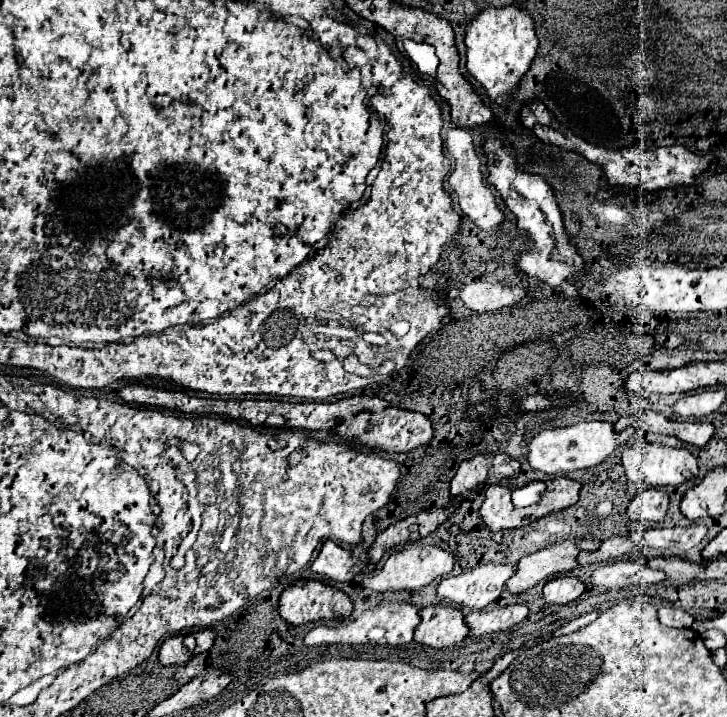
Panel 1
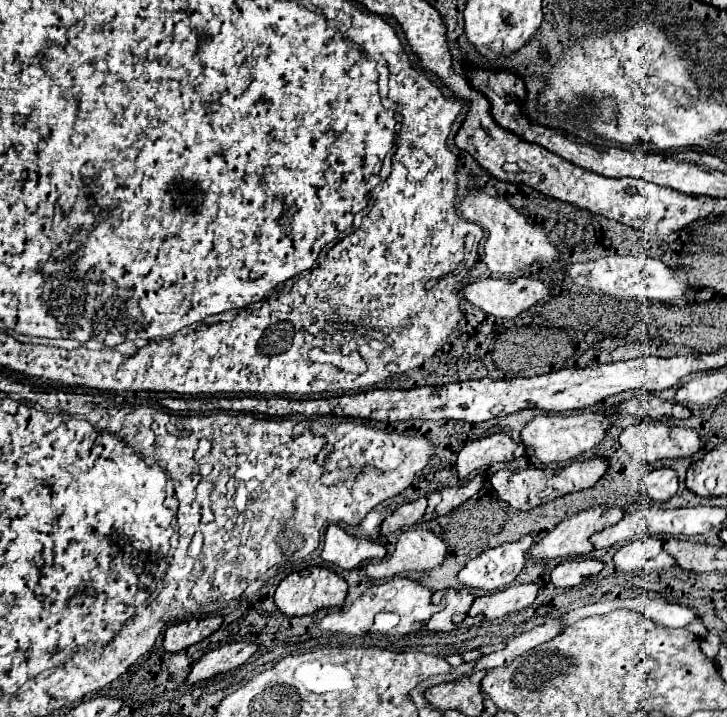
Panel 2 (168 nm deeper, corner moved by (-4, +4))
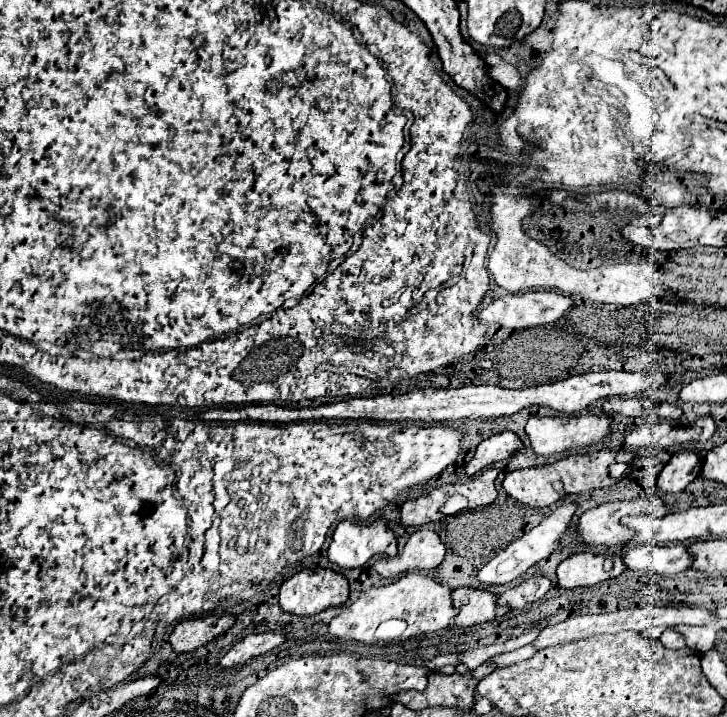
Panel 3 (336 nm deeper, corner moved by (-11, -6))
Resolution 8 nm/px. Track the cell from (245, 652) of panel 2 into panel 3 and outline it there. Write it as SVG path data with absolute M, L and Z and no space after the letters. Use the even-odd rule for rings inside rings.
M261 632L261 634L247 636L241 642L237 642L219 660L219 668L221 670L227 670L227 668L233 668L237 664L245 664L251 658L257 658L257 656L263 656L263 654L275 650L281 642L283 642L283 636L279 632Z

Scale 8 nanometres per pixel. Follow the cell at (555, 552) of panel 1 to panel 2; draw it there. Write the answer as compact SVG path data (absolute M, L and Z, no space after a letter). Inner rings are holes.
M594 506L594 508L588 508L584 512L578 512L570 518L566 518L564 522L560 522L554 530L550 530L540 542L536 542L532 548L530 548L530 556L536 560L536 562L548 562L548 560L562 560L562 558L574 558L574 556L586 556L588 552L592 552L592 542L590 542L590 536L594 532L600 532L604 530L606 526L610 524L616 524L618 520L622 518L622 510L616 508L616 506Z

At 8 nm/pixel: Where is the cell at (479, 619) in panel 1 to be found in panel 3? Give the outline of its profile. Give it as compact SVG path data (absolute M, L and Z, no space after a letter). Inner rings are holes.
M543 576L531 578L531 580L525 580L523 584L511 588L511 590L507 590L505 594L501 594L497 604L507 606L509 610L521 610L529 604L539 602L549 592L549 588L551 588L551 582L547 578L543 578Z

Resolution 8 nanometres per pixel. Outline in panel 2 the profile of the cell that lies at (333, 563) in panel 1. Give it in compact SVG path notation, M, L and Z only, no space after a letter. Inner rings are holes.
M338 524L326 528L322 560L332 562L344 570L356 568L362 560L382 559L386 548L382 544L372 542L368 538L356 538L346 534Z

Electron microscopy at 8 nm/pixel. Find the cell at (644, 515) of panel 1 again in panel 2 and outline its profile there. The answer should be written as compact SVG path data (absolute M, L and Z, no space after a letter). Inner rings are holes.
M656 468L644 476L644 488L654 500L666 502L678 490L678 476L672 468Z

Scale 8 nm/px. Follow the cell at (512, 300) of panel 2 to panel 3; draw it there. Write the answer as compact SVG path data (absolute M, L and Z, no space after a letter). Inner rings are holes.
M533 290L497 298L477 316L485 324L501 324L511 330L521 330L559 320L571 304L573 302L569 296L547 290Z

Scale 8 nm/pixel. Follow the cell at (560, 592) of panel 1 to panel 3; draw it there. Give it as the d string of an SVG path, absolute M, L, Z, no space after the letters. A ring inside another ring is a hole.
M589 552L573 554L557 568L561 588L583 588L619 576L625 570L621 556L597 556Z

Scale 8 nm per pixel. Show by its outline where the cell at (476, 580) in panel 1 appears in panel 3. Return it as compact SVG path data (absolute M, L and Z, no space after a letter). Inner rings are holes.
M571 502L571 504L561 504L559 508L555 508L539 526L535 526L533 530L529 530L523 538L511 542L505 550L501 550L493 560L489 560L477 574L479 582L483 584L483 588L489 588L489 586L503 586L503 584L509 584L513 580L517 580L519 576L523 576L533 564L537 564L539 560L547 558L555 548L557 548L557 542L561 540L563 532L567 530L569 526L569 520L571 516L575 514L577 506Z

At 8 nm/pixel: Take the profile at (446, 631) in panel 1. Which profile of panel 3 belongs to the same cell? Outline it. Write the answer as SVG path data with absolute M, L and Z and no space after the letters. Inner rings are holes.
M457 588L453 590L453 602L459 606L459 614L455 616L453 628L471 628L475 624L499 620L507 608L497 606L497 596L487 590L473 590L473 588ZM467 598L467 602L463 602Z

